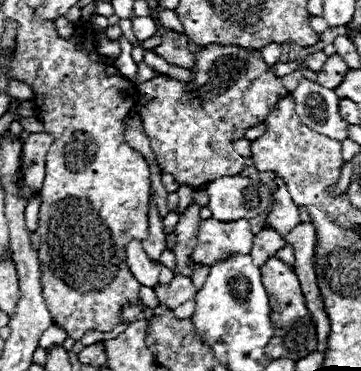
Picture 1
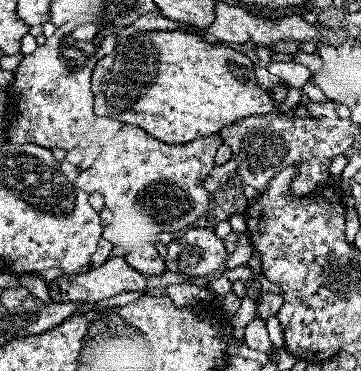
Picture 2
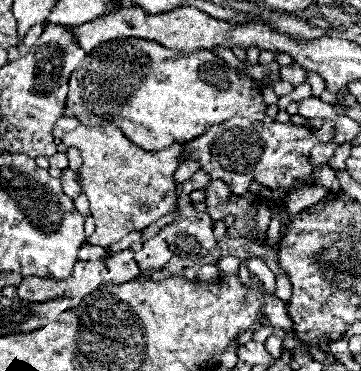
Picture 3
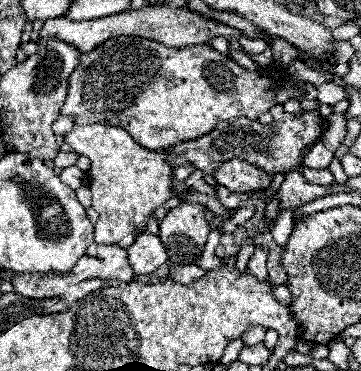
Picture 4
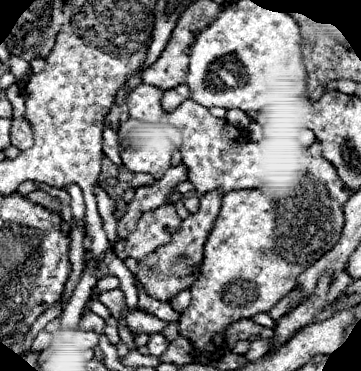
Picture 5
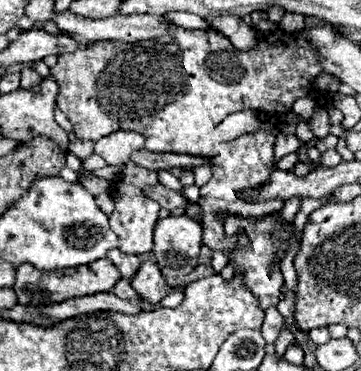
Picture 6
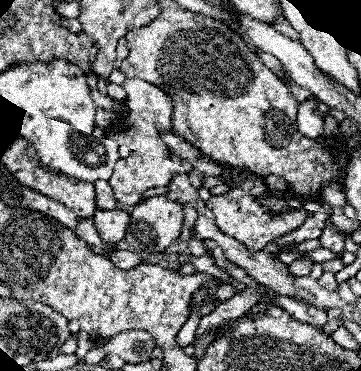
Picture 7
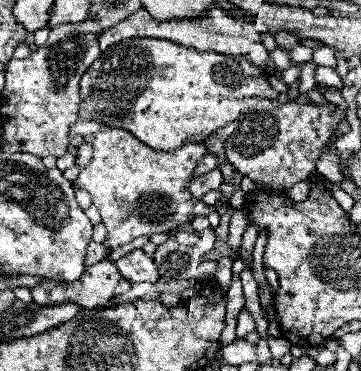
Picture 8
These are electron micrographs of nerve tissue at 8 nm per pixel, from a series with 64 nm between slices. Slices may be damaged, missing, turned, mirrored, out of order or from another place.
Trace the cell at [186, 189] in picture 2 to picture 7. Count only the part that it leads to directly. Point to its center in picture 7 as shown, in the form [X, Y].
[133, 141]

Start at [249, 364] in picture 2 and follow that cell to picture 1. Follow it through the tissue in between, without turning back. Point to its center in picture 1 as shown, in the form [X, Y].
[332, 75]

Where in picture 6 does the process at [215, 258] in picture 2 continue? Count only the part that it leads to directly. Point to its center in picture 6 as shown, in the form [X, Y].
[177, 239]

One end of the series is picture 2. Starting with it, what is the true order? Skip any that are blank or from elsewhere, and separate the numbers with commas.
2, 8, 3, 4, 5, 7, 6, 1

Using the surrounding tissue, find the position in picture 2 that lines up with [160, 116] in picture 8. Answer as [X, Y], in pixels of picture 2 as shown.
[170, 110]

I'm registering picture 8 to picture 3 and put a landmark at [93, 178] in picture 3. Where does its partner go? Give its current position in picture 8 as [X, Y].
[103, 180]

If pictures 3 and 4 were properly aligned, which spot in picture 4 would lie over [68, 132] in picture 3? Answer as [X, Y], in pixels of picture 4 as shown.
[71, 130]

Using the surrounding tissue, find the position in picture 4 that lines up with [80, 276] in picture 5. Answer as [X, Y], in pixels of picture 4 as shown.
[322, 201]

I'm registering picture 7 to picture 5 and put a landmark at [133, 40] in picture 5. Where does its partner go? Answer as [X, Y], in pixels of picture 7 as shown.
[47, 232]

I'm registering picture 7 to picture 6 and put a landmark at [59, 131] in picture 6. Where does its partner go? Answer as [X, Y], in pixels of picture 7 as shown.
[113, 48]

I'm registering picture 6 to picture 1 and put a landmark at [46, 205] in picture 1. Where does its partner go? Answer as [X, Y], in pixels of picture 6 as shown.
[175, 31]

